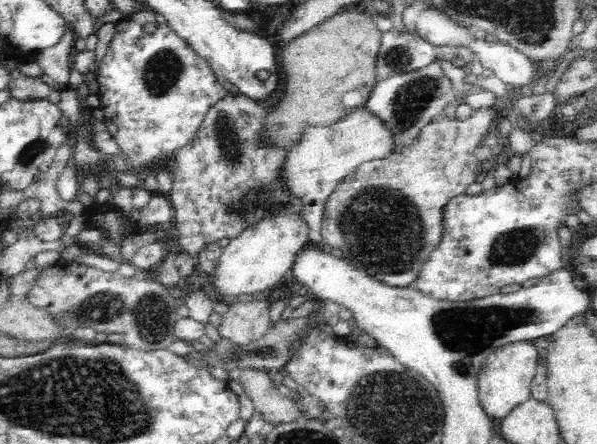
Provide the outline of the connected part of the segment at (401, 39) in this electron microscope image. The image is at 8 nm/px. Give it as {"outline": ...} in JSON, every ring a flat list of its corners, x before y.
{"outline":[[393,28,383,34,383,46,377,58,377,80,419,72,431,66,435,58,435,44]]}

